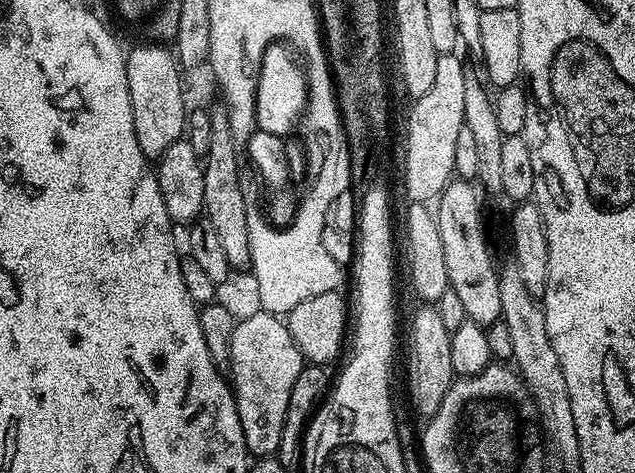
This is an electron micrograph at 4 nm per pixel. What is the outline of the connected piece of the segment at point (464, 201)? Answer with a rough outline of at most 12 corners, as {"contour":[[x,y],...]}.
{"contour":[[480,191],[437,199],[448,287],[486,328],[503,313]]}

